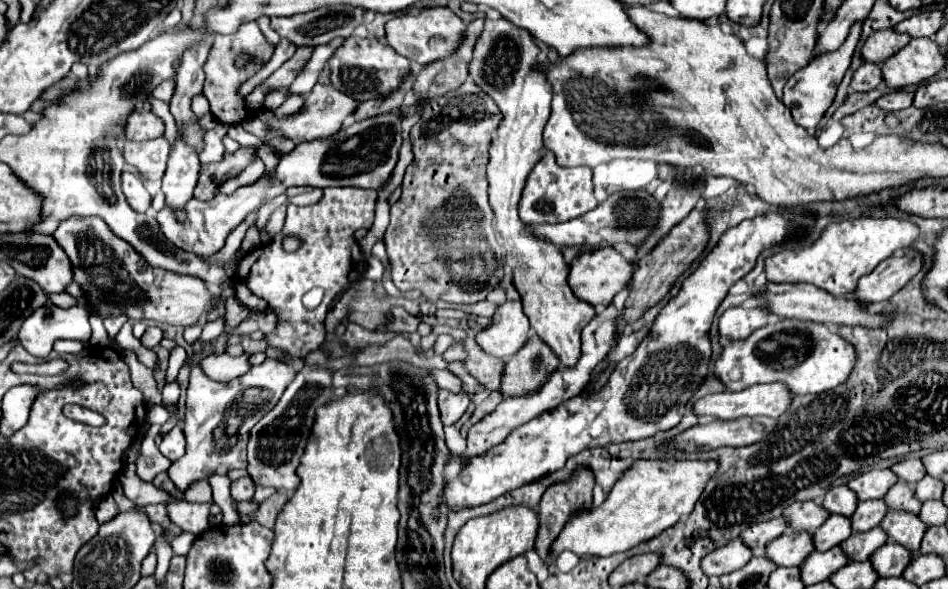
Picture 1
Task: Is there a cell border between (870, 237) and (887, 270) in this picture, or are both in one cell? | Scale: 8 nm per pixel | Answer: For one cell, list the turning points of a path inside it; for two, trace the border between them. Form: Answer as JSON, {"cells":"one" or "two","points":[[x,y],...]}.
{"cells":"two","points":[[856,299],[857,284],[863,276],[871,274],[889,256],[892,256],[894,253],[907,251],[911,247]]}

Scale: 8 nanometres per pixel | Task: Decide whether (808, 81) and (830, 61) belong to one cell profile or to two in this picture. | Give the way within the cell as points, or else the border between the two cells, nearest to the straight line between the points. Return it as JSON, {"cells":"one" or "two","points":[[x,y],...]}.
{"cells":"one","points":[[819,73]]}

